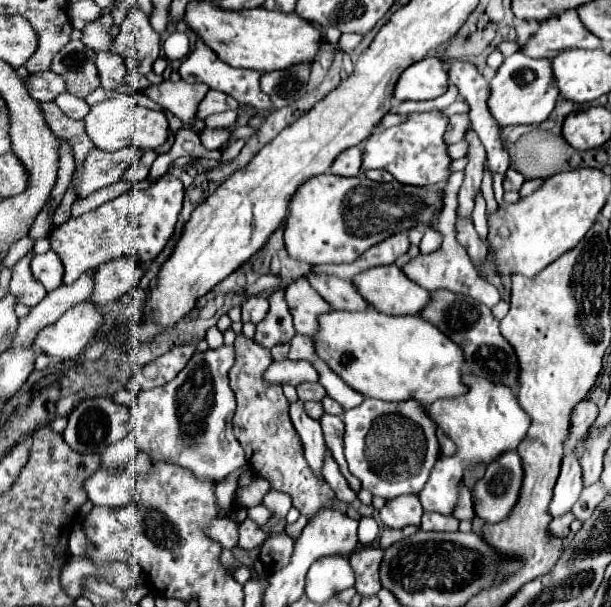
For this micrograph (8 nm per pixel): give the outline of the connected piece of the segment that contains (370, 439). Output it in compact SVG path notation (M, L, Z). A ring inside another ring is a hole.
M364 399L360 407L342 415L346 425L344 453L350 473L376 497L394 499L402 493L420 493L428 481L434 463L440 457L436 423L416 405L416 401L388 403Z

